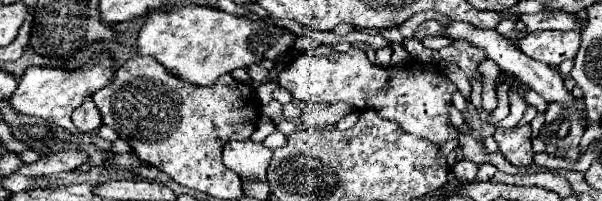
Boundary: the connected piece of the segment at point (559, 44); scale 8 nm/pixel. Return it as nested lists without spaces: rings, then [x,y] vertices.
[[[580,30],[532,32],[520,40],[518,48],[548,66],[560,66],[560,62],[576,58],[580,48]]]

